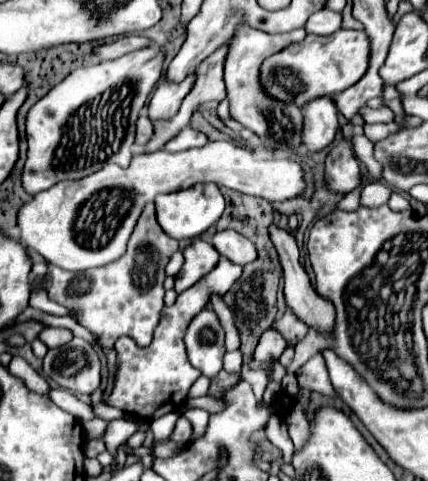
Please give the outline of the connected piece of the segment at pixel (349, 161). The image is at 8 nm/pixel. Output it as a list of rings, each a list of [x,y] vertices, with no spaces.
[[[347,123],[341,133],[343,133],[343,141],[337,143],[325,159],[325,173],[327,173],[327,181],[329,181],[329,189],[333,189],[335,193],[349,193],[353,191],[359,183],[361,183],[361,171],[359,171],[359,161],[355,157],[353,151],[353,143],[351,137],[359,135],[363,132],[363,126],[351,125]]]

